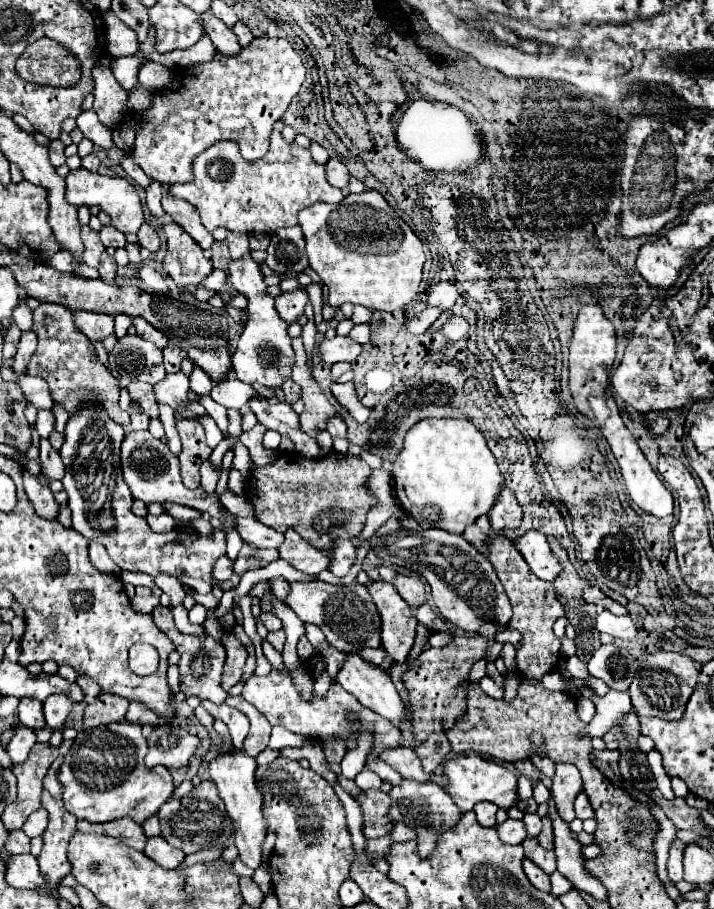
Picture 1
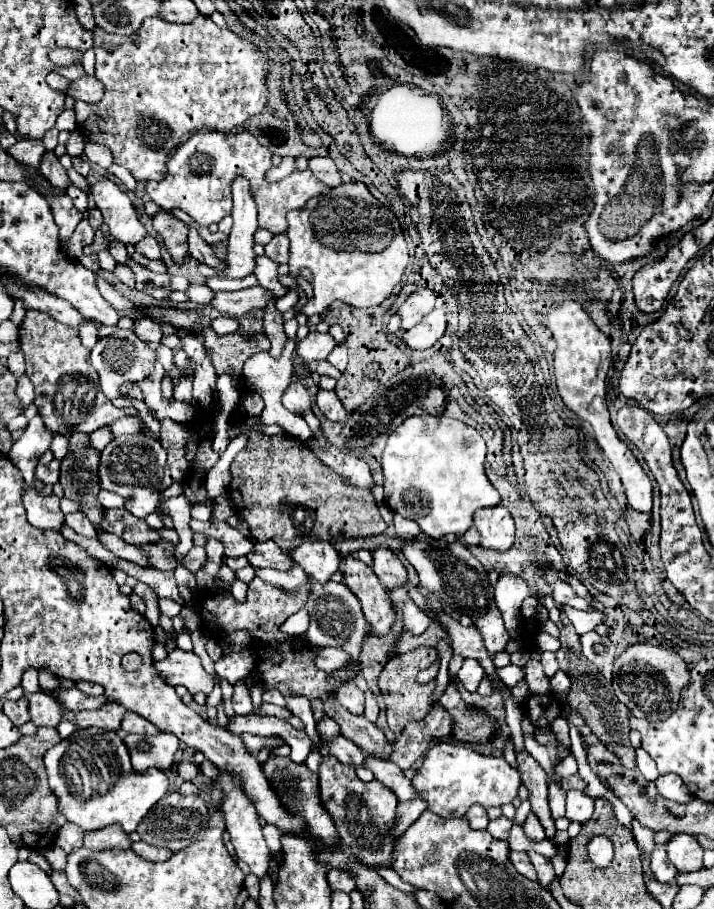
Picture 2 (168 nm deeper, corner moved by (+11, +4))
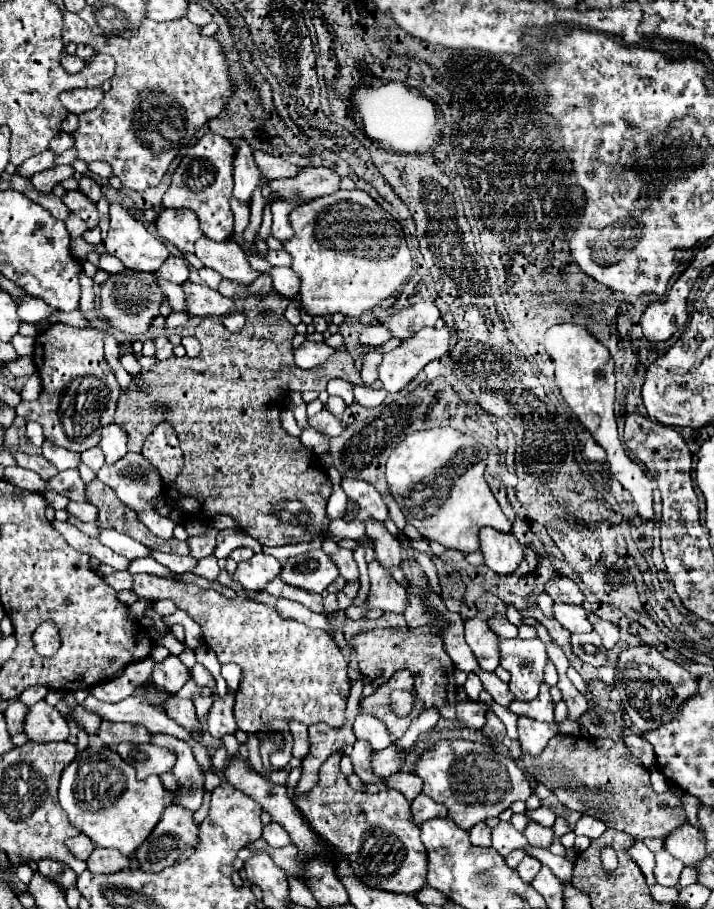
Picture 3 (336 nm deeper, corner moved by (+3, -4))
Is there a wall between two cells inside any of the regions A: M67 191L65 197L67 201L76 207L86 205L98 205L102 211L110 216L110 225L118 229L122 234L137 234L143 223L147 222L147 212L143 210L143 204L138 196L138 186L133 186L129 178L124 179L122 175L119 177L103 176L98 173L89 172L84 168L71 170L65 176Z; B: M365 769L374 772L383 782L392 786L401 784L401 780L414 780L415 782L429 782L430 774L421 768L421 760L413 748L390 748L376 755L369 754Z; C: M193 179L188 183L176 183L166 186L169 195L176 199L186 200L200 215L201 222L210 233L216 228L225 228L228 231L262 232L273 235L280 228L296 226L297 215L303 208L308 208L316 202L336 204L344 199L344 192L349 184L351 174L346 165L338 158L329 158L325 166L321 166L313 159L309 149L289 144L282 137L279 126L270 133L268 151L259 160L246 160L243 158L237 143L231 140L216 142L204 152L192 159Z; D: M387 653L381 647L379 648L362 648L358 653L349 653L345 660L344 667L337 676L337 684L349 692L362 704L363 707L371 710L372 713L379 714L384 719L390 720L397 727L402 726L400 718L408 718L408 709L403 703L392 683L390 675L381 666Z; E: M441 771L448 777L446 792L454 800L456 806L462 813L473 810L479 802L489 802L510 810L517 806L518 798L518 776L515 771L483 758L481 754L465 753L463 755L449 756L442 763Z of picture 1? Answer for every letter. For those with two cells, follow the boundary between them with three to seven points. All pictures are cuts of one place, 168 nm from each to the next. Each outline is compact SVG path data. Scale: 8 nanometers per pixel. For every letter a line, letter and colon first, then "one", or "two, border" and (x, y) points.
A: one
B: two, border (378, 757), (388, 763), (403, 778)
C: two, border (325, 166), (325, 178), (341, 190)
D: two, border (357, 653), (361, 659), (373, 665), (381, 666)
E: one

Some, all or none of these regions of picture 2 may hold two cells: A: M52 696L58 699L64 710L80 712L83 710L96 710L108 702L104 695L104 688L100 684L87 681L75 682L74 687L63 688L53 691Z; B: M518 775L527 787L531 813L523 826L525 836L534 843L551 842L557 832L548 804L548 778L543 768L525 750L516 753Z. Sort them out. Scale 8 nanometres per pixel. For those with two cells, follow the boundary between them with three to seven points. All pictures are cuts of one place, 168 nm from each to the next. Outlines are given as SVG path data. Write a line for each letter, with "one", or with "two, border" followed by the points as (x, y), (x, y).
A: two, border (74, 687), (89, 695), (103, 695)
B: two, border (532, 811), (544, 829), (545, 841)

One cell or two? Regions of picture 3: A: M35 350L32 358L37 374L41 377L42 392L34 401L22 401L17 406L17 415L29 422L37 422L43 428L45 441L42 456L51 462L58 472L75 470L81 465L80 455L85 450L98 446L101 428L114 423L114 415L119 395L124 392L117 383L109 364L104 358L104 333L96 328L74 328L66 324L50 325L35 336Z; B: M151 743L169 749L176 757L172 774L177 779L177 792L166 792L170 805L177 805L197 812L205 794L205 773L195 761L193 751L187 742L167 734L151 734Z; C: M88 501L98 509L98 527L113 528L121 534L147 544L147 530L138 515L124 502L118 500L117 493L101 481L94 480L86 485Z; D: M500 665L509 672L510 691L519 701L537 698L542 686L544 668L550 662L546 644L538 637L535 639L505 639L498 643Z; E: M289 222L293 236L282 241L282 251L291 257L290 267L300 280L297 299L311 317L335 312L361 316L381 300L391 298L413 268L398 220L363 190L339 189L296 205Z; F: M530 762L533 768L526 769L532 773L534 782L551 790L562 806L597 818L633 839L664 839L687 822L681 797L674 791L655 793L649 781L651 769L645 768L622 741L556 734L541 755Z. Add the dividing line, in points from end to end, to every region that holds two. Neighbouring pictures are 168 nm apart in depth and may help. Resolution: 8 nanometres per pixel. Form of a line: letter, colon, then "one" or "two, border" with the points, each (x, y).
A: two, border (46, 439), (57, 446), (66, 447), (80, 454)
B: one
C: one
D: one
E: one
F: one

